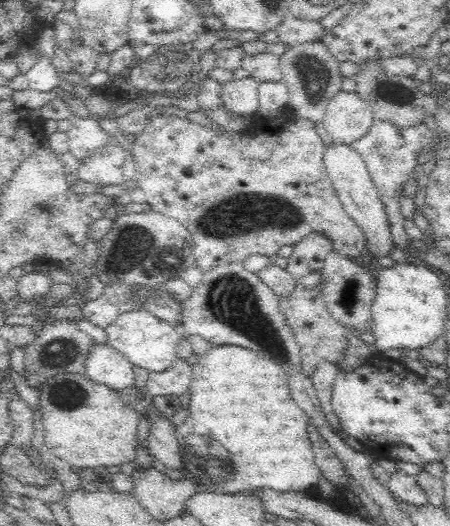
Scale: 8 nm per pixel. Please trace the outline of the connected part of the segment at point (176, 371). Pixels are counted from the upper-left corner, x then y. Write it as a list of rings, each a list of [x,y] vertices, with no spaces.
[[[186,359],[177,362],[165,372],[150,372],[146,392],[150,397],[188,393],[192,383],[192,366]]]

